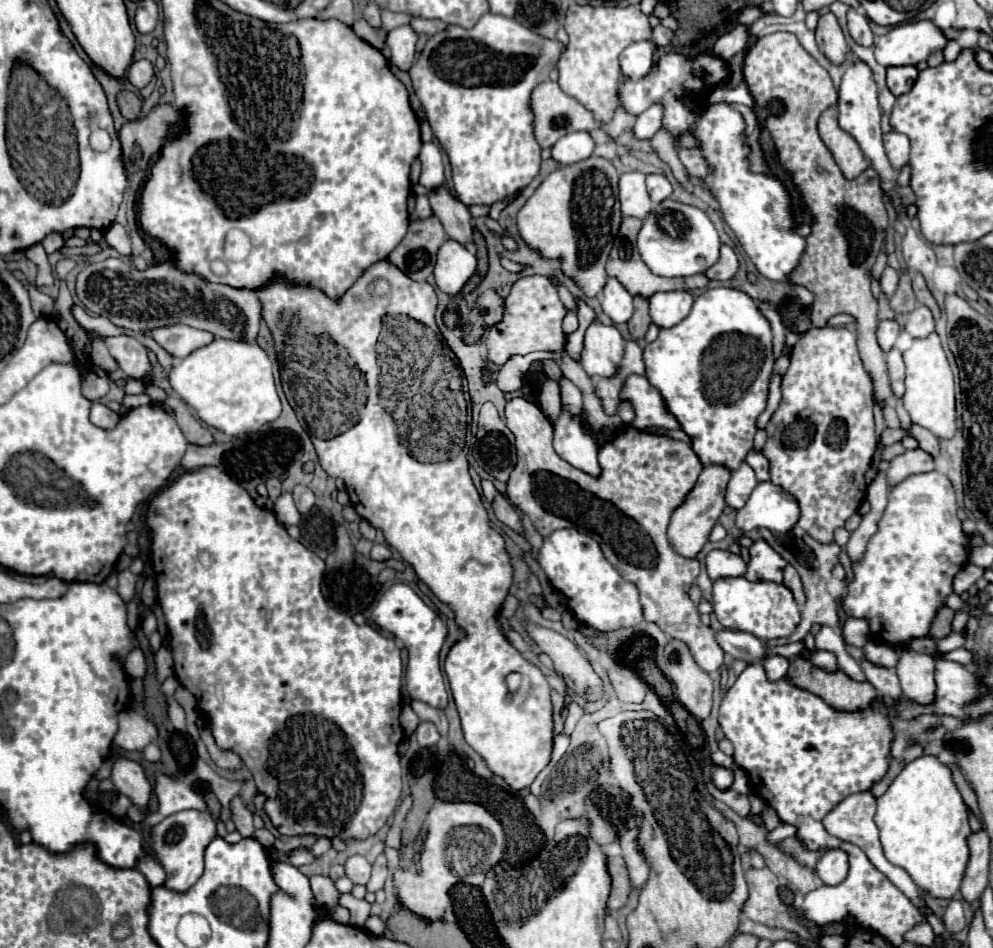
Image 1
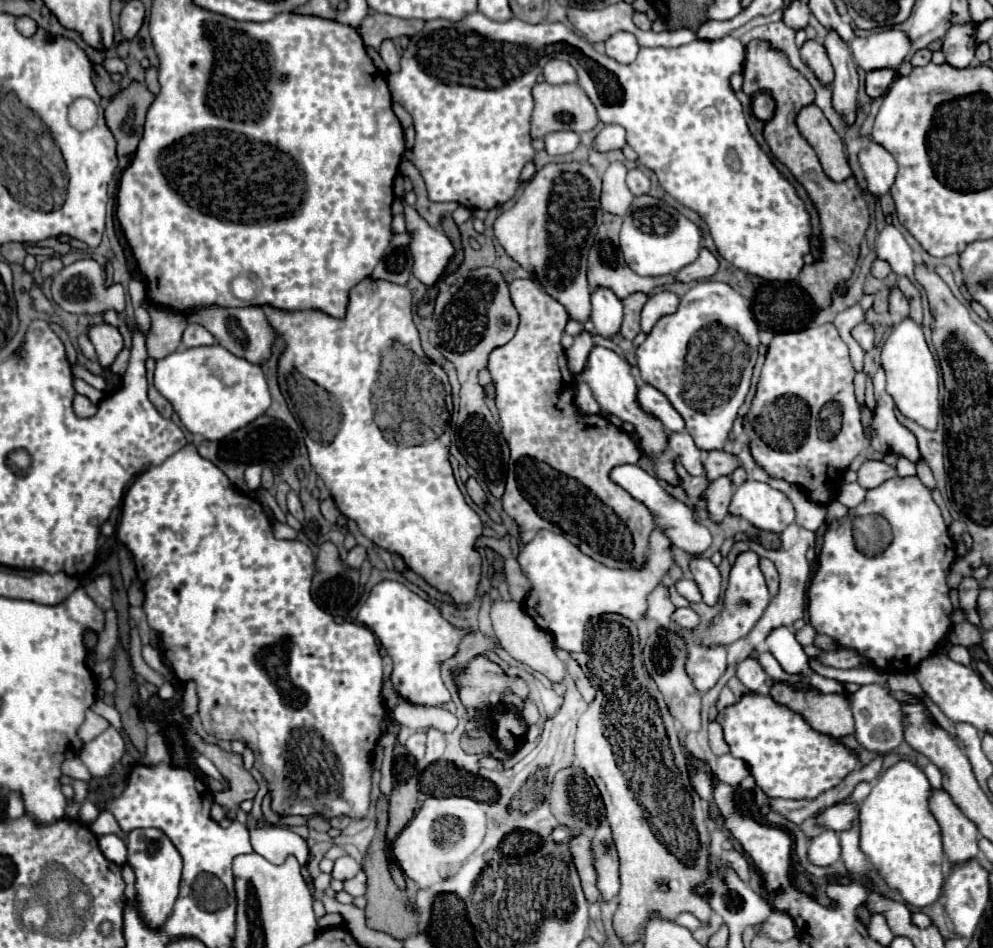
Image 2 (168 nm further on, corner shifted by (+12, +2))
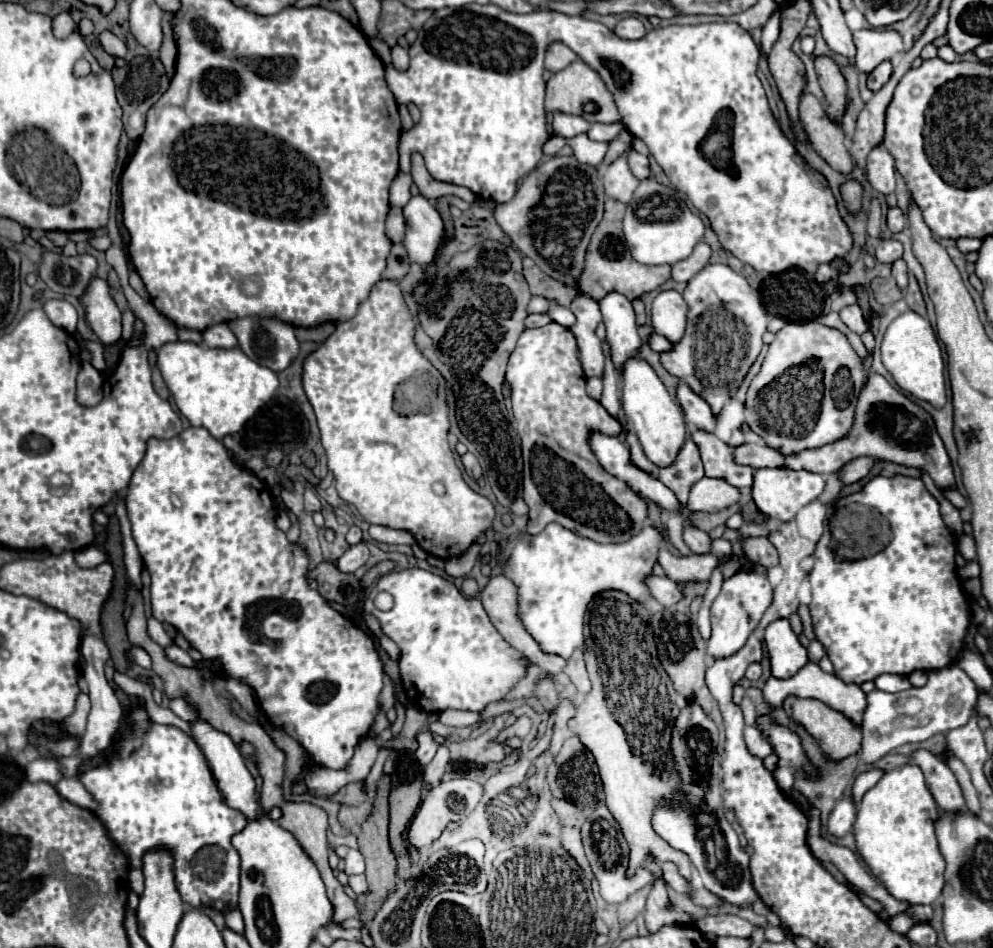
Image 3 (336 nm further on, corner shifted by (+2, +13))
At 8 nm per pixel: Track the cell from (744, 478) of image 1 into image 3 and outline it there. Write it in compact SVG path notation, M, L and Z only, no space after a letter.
M704 476L690 490L688 510L714 514L714 512L720 512L720 510L726 510L726 508L738 504L740 496L742 496L742 492L736 486L728 484L724 478Z

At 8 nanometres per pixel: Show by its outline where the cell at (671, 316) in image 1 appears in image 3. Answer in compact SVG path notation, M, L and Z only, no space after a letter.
M662 290L652 302L650 320L658 334L678 342L686 328L686 302L678 290Z

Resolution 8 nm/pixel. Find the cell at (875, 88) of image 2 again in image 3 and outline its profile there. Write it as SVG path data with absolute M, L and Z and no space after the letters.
M882 62L878 64L870 74L868 74L868 88L872 92L878 92L892 76L892 64L890 62Z

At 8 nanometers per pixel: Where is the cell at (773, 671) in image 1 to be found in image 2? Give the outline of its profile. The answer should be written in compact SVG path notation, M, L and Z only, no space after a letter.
M748 657L738 665L736 677L742 681L742 685L748 691L754 691L754 693L760 693L764 687L764 681L766 681L766 673L754 657Z

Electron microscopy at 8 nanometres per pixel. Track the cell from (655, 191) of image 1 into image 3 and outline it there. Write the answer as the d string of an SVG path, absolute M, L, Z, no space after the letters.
M630 152L628 154L628 162L630 162L630 170L636 178L644 180L650 176L650 166L648 166L648 158L638 154L638 152Z

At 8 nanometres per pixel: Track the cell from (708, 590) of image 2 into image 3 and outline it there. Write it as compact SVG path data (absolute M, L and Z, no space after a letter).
M690 526L684 530L684 542L694 554L710 554L712 552L712 540L706 532Z

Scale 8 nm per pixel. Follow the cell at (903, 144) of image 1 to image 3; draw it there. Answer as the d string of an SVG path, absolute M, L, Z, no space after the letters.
M876 146L868 154L866 172L872 188L882 194L890 194L896 188L896 158L884 148Z

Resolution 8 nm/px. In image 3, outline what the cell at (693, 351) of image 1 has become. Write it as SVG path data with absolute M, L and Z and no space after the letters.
M708 264L698 272L688 282L684 300L688 304L686 332L682 340L672 344L672 350L660 352L660 362L670 374L702 396L714 416L720 416L762 350L768 316L746 278L724 264Z

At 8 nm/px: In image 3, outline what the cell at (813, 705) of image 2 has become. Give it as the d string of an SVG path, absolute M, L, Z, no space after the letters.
M788 696L784 700L784 710L786 714L798 722L798 724L804 724L804 728L820 742L820 746L836 760L844 758L844 756L850 756L854 752L858 752L858 746L860 746L860 740L862 740L862 732L860 728L850 720L846 718L842 712L826 706L824 702L820 700L814 700L814 698L798 698L798 696Z

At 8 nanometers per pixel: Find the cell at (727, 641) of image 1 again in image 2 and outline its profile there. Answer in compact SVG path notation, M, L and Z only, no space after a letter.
M678 607L674 613L672 613L672 621L684 629L692 629L698 625L698 617L696 613L690 609L690 607Z

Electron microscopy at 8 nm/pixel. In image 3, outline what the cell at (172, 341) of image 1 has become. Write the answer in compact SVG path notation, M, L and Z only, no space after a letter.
M228 324L208 326L202 332L202 338L204 338L204 344L210 346L210 348L234 348L238 344L236 338L234 338L234 334L230 332Z

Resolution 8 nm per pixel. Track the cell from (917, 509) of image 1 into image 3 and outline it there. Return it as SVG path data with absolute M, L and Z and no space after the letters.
M902 474L894 478L874 476L860 492L846 496L846 502L866 502L866 506L878 506L878 510L890 518L890 526L894 526L894 542L882 554L854 562L840 560L834 554L830 534L820 538L816 544L816 564L810 572L810 614L816 638L828 648L828 658L834 664L836 676L844 682L862 684L864 680L874 680L884 672L910 674L914 670L938 670L956 662L970 624L970 610L956 578L956 538L940 516L940 502L926 490L920 478L908 478Z

